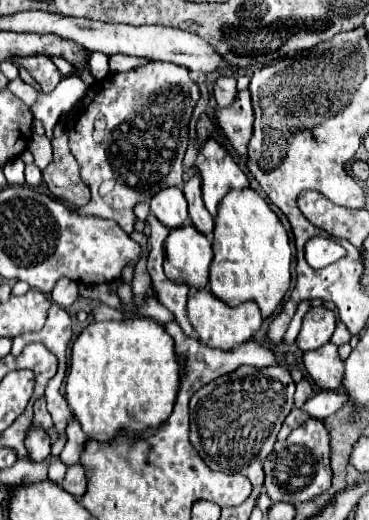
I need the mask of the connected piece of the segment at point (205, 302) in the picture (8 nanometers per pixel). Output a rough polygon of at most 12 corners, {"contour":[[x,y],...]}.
{"contour":[[190,293],[188,319],[208,347],[228,351],[262,325],[256,303],[228,307]]}

